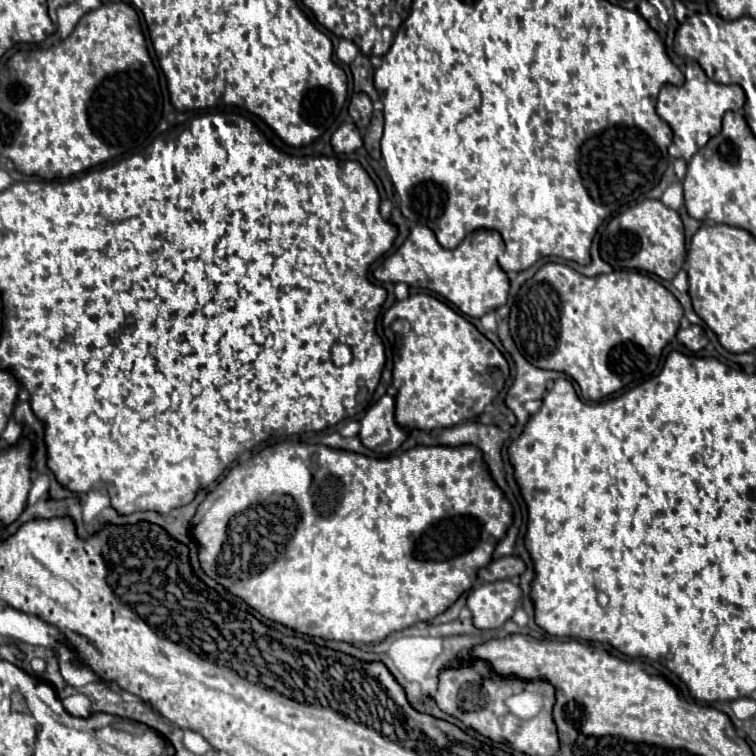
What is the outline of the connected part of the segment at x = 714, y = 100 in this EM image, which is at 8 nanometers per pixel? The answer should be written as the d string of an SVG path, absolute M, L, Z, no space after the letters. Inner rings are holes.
M690 62L686 68L686 82L682 86L666 84L660 90L656 112L674 130L674 140L668 148L670 156L684 158L686 162L722 128L722 116L727 111L738 111L746 102L746 94L738 84L718 84L710 80L698 62Z

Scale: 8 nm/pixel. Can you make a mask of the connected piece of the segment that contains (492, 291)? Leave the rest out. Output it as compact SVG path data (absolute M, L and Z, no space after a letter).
M414 226L408 240L390 254L380 268L374 270L374 278L380 282L406 282L410 286L428 288L448 302L456 304L460 312L472 318L480 318L490 310L506 304L510 282L506 272L498 266L498 254L504 246L502 236L496 230L474 230L454 250L446 250L438 244L434 232L428 226Z

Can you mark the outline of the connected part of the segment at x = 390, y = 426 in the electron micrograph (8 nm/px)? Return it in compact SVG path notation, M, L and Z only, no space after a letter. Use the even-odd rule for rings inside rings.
M382 396L360 420L360 440L374 452L394 452L406 440L406 432L396 424L394 418L394 396Z

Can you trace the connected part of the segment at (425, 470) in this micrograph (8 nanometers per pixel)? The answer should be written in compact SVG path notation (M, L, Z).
M282 440L272 446L262 448L248 462L236 464L228 476L210 492L204 502L196 510L192 534L200 544L200 564L208 576L212 576L218 584L226 586L232 594L244 598L252 608L256 608L262 616L272 622L290 626L308 636L320 636L324 640L340 640L340 642L366 642L374 644L384 640L388 634L408 628L420 620L432 620L434 616L448 610L464 592L474 586L478 578L478 570L488 566L492 560L492 552L498 542L504 538L506 530L512 524L512 506L504 496L504 512L502 512L502 490L490 476L490 470L484 462L482 450L472 444L466 446L414 446L400 456L386 458L370 458L364 454L336 450L324 444L300 444Z

